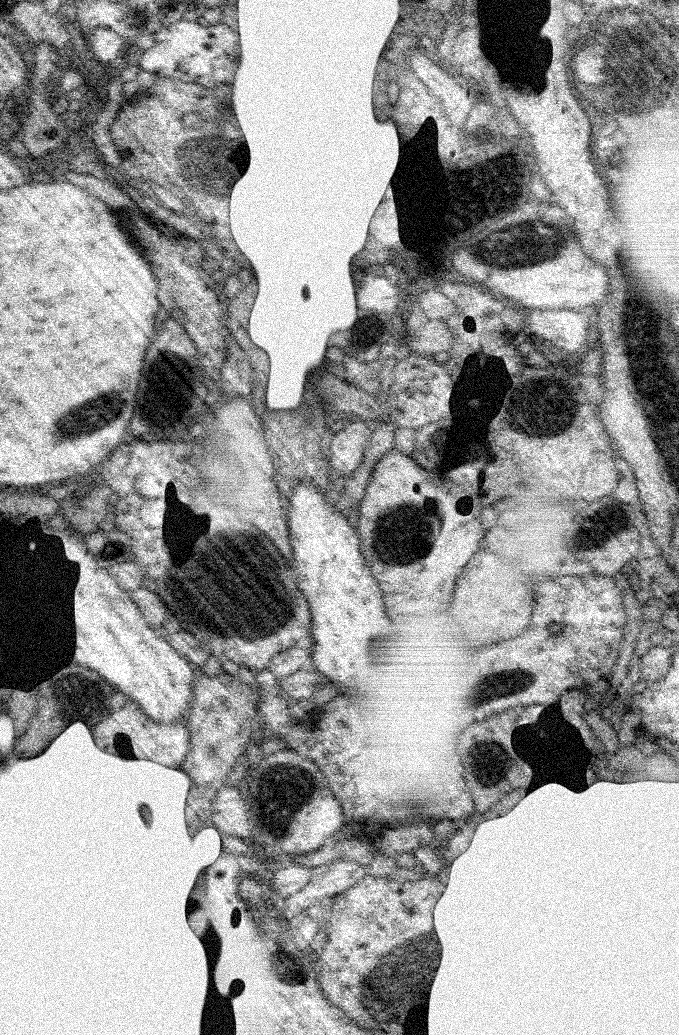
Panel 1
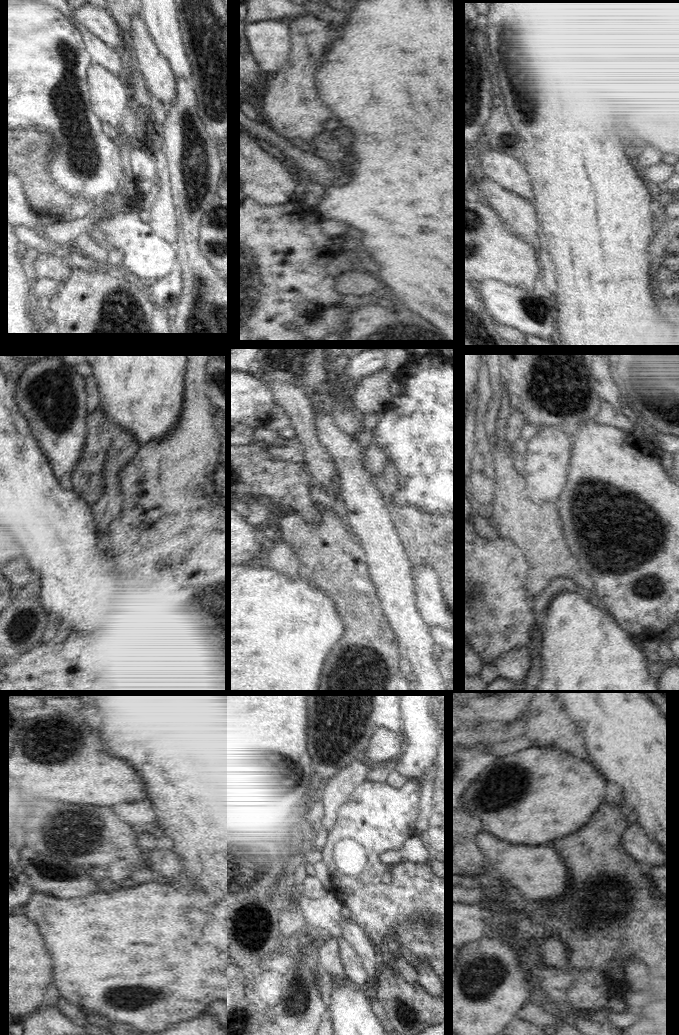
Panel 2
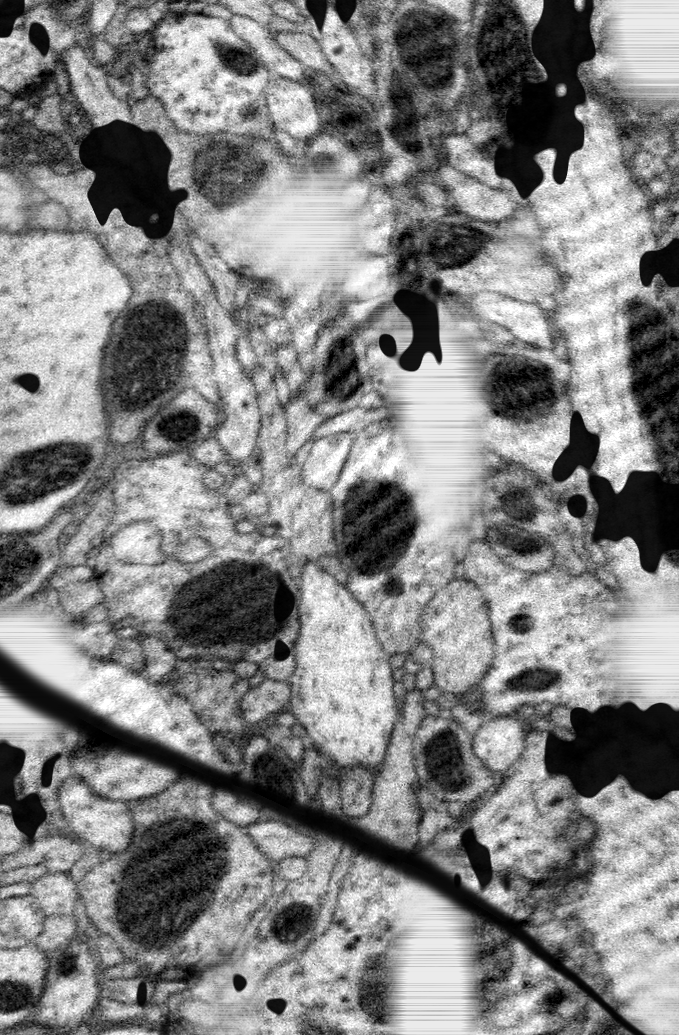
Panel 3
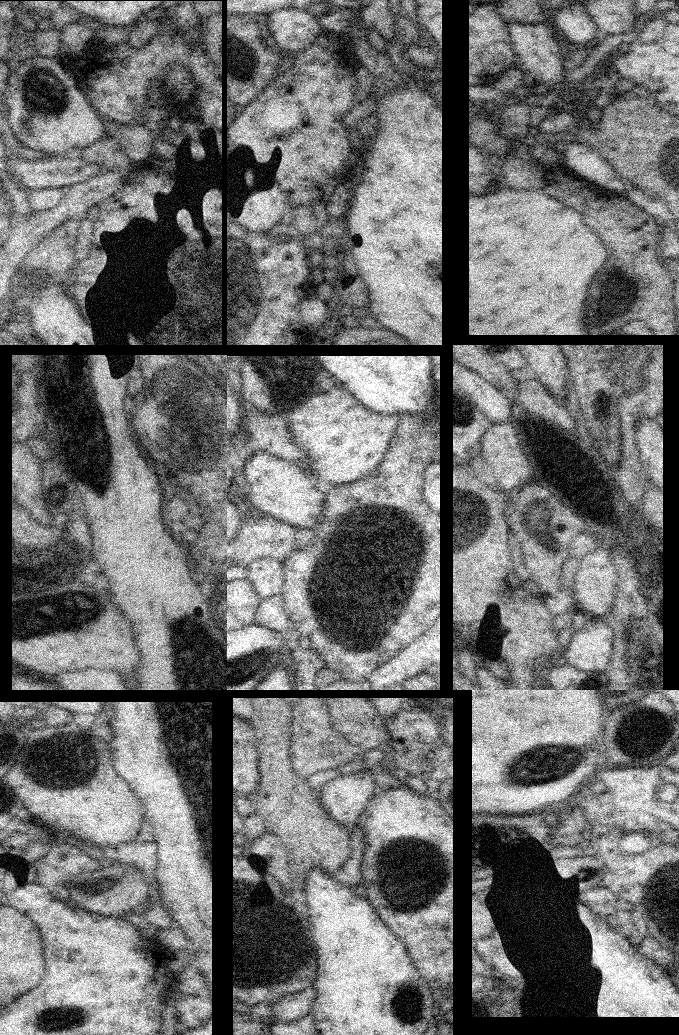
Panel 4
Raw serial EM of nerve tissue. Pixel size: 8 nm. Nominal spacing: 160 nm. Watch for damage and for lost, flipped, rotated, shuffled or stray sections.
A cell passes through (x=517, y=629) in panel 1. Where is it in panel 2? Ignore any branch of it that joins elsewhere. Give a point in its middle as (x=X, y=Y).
(x=20, y=970)

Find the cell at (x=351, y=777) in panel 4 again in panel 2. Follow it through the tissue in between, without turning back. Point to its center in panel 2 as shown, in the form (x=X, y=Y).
(x=547, y=459)

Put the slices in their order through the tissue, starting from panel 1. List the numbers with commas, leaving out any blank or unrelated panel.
1, 4, 3, 2

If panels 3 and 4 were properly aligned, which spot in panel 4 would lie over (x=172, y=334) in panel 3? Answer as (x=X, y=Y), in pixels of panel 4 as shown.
(x=625, y=287)

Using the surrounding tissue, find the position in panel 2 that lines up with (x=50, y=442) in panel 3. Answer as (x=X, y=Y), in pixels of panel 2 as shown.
(x=282, y=750)

